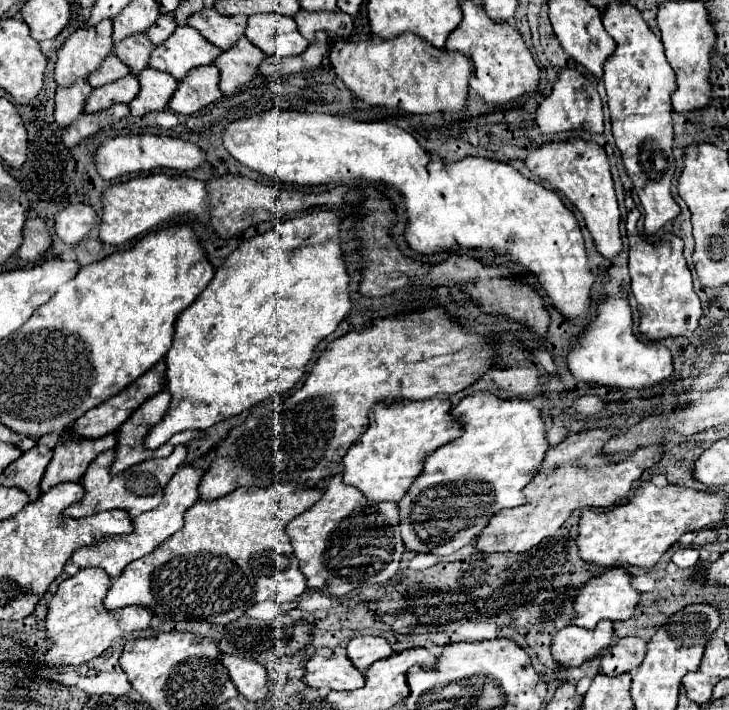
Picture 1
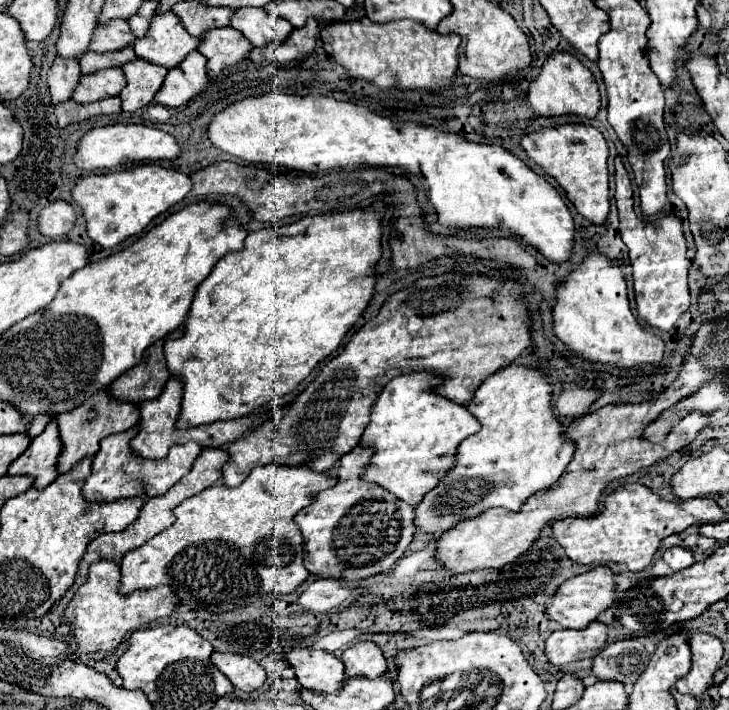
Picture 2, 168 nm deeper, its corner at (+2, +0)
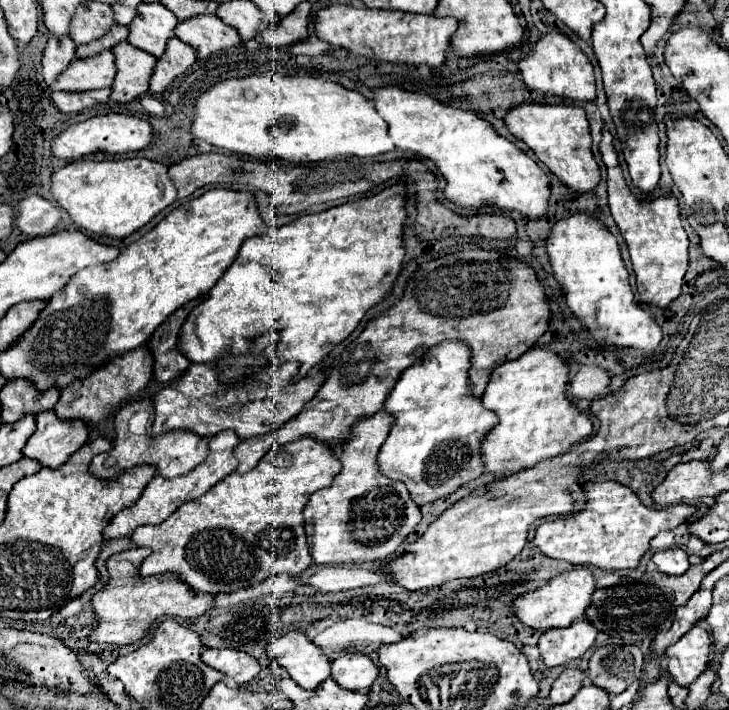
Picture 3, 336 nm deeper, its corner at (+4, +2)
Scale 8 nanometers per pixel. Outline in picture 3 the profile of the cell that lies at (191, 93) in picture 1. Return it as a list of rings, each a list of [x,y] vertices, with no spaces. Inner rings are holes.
[[[172,37],[166,43],[164,55],[156,61],[154,73],[150,77],[150,93],[164,93],[176,77],[180,77],[196,61],[196,51],[190,45],[182,43],[178,37]]]

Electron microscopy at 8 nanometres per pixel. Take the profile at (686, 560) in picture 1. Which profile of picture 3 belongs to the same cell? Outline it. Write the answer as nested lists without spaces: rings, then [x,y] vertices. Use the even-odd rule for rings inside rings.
[[[682,549],[658,551],[658,553],[654,553],[652,561],[656,563],[658,571],[666,573],[666,575],[680,575],[680,573],[686,573],[688,567],[690,567],[688,553],[682,551]]]

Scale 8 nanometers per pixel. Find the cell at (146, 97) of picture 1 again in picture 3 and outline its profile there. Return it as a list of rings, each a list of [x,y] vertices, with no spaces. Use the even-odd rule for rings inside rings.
[[[124,41],[112,49],[116,59],[116,77],[112,83],[110,99],[120,103],[130,103],[138,95],[148,93],[150,73],[154,71],[156,57]]]

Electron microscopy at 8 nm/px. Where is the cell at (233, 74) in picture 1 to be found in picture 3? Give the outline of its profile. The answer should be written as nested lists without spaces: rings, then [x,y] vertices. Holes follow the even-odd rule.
[[[194,15],[186,21],[180,21],[174,29],[174,35],[194,47],[198,59],[208,59],[214,51],[240,43],[238,31],[234,31],[216,15]]]

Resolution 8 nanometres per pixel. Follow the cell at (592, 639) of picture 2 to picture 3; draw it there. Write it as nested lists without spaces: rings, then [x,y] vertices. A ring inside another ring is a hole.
[[[584,619],[574,621],[564,629],[548,629],[540,635],[538,649],[546,667],[558,667],[582,657],[596,639],[598,631]]]

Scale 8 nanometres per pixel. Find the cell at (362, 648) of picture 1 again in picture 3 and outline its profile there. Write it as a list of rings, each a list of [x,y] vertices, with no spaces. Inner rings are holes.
[[[346,653],[340,659],[332,661],[332,679],[342,689],[366,693],[376,677],[378,667],[364,653]]]

